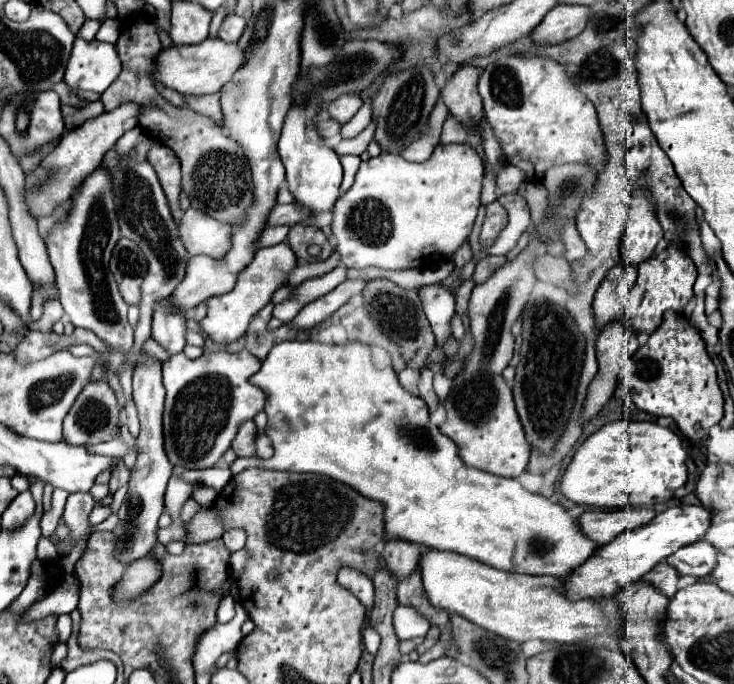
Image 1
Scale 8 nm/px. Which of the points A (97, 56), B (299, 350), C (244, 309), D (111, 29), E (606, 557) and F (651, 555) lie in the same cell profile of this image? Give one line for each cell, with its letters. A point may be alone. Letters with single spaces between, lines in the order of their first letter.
A
B
C
D
E F

